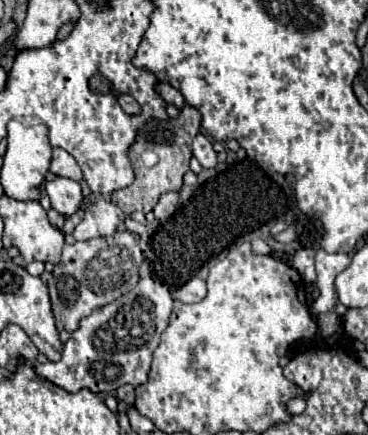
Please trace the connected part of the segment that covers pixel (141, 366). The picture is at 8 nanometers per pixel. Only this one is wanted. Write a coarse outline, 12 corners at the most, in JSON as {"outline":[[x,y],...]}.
{"outline":[[151,275],[83,317],[41,379],[109,393],[147,379],[173,297]]}

